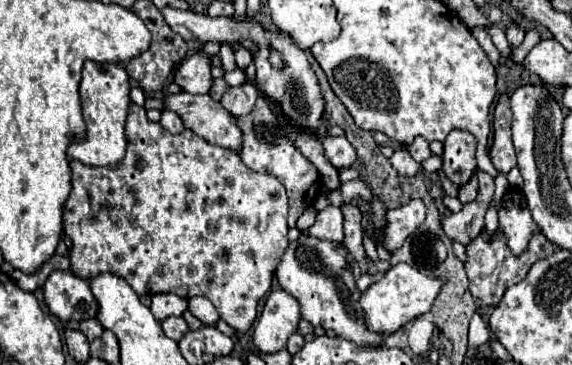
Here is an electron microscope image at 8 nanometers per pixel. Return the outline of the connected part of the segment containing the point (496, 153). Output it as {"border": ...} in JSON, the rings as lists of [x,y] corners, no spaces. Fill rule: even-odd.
{"border":[[[499,95],[499,101],[493,111],[493,145],[489,149],[489,157],[497,171],[507,173],[517,165],[515,149],[511,143],[511,109],[509,95]]]}

